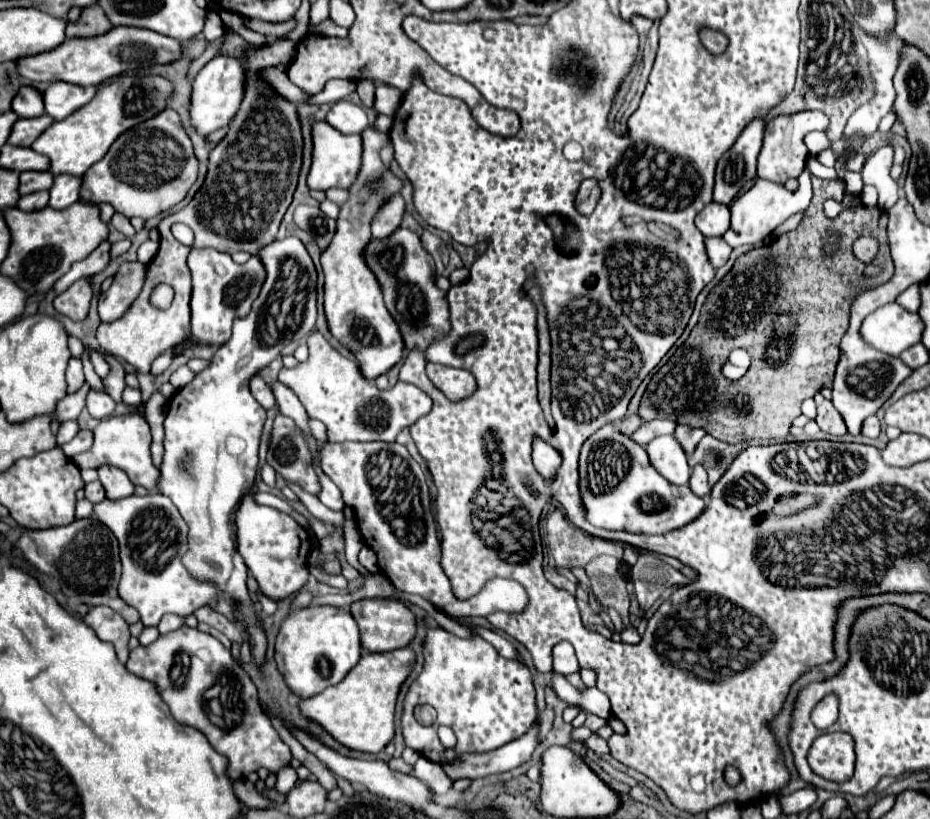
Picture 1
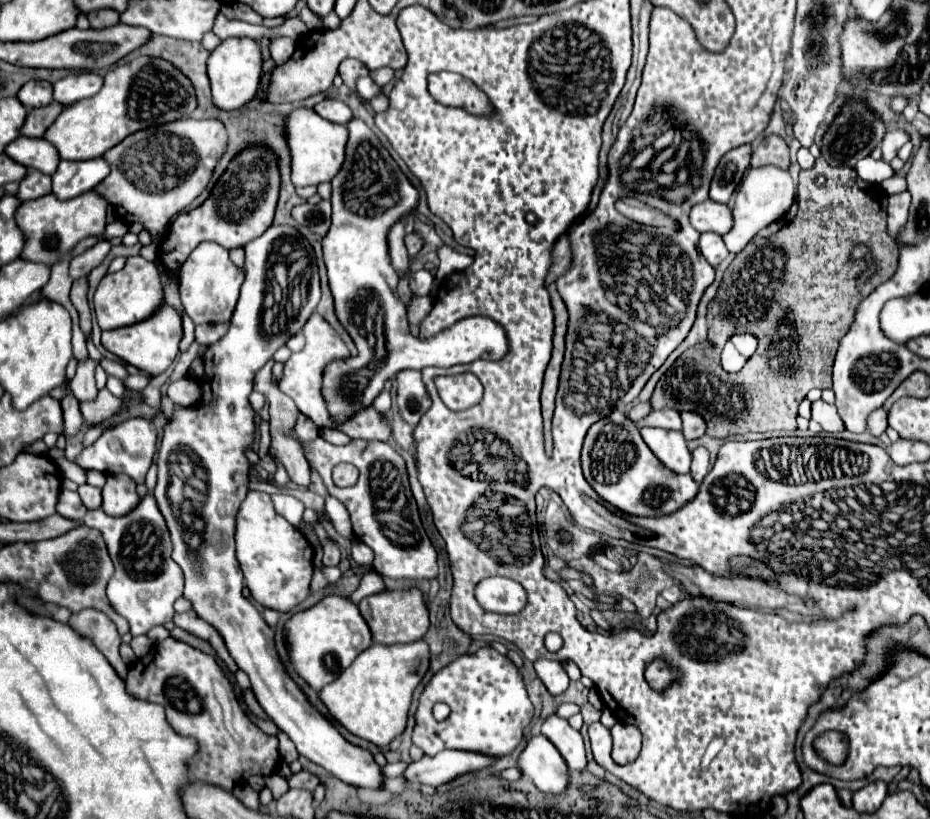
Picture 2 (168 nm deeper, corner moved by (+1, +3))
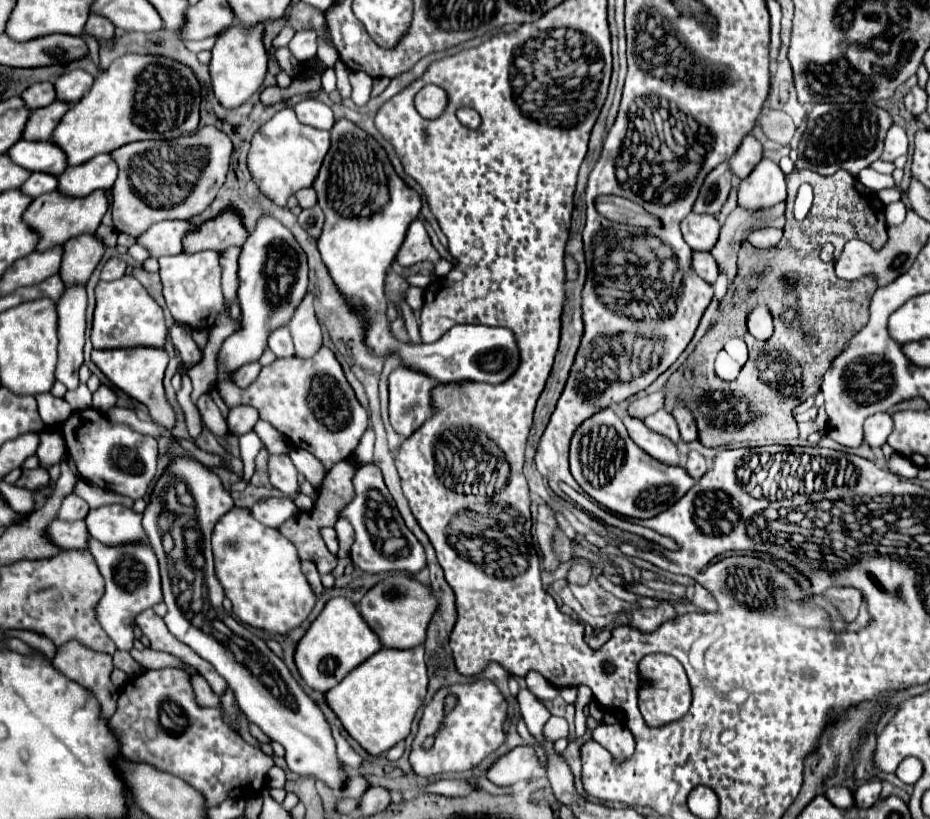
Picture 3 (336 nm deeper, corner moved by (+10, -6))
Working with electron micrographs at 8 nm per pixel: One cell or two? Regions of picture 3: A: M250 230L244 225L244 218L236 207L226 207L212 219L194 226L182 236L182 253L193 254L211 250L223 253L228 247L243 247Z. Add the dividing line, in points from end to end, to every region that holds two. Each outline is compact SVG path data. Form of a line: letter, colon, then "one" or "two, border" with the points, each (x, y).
A: one

